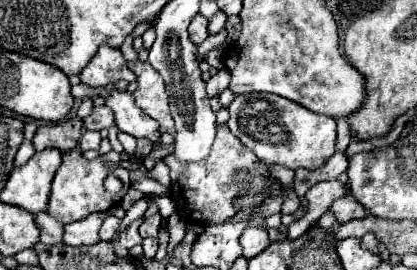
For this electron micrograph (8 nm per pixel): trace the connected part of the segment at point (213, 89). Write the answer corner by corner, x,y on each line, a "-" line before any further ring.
226,68
219,70
206,82
206,92
212,98
228,88
231,75

